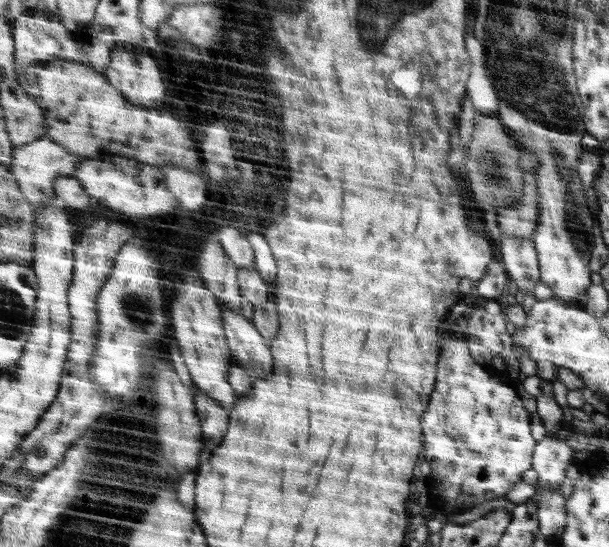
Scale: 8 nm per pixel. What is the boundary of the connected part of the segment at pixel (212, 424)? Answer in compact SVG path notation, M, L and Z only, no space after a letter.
M204 393L199 394L196 399L197 411L201 411L201 427L205 431L205 447L215 449L223 441L223 435L227 434L230 412Z

